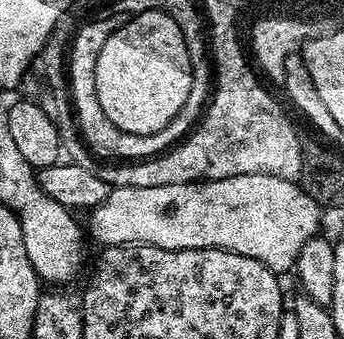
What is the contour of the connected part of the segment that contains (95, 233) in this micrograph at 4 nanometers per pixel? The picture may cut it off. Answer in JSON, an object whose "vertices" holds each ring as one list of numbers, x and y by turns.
{"vertices":[[241,175,240,177,228,177,227,179,208,179,200,183,185,183,184,185,156,185,148,189,139,187,115,187,99,207,93,208,89,212,90,227,88,223,88,235,98,242,98,245,133,245,135,243,147,243,160,249,200,249,201,247,222,247,225,251,235,251,244,257,252,257,260,261,269,271,275,273,289,272,293,268,296,257,300,253,300,248,304,246,304,241,319,234,320,227,318,222,321,221,323,212,320,210,318,202,311,197,307,191,303,191,301,186,293,179,281,179,271,175]]}

